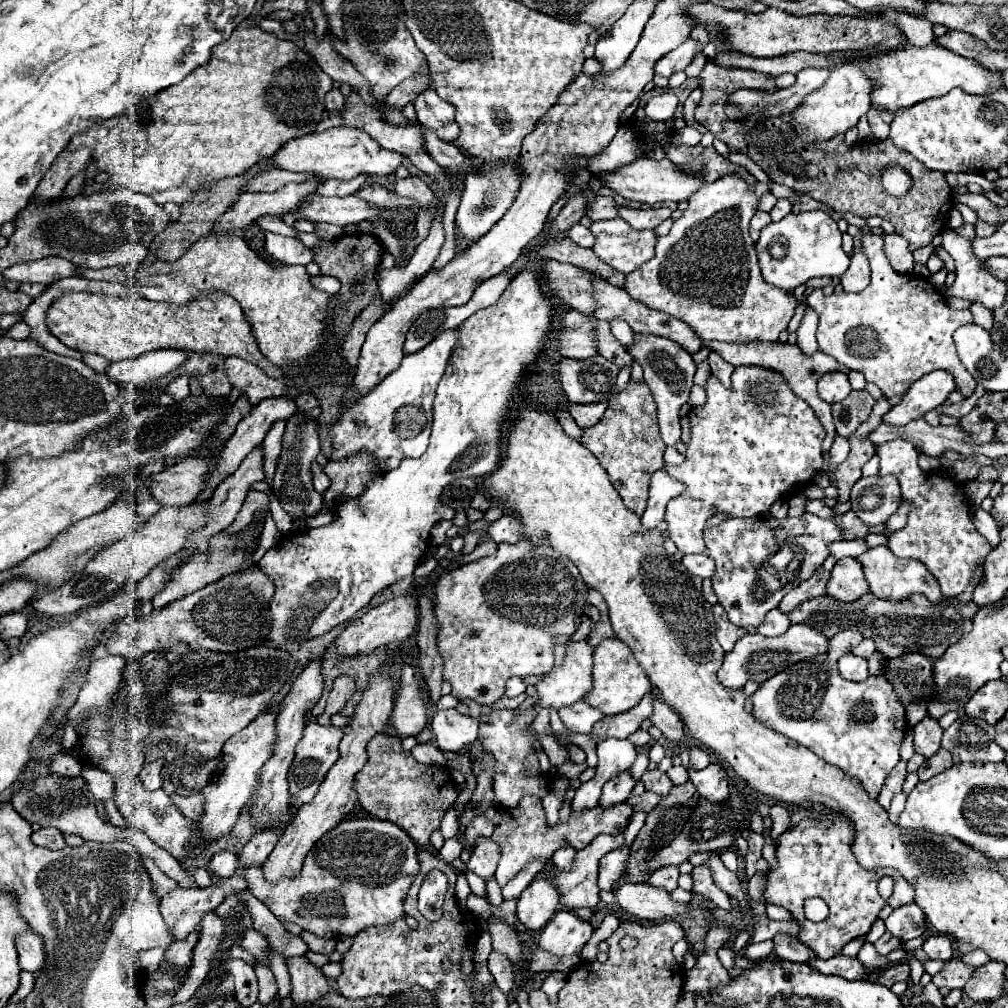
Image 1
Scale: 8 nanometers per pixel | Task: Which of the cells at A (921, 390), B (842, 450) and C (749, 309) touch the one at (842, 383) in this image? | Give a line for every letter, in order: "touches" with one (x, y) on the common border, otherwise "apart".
A: apart
B: apart
C: apart

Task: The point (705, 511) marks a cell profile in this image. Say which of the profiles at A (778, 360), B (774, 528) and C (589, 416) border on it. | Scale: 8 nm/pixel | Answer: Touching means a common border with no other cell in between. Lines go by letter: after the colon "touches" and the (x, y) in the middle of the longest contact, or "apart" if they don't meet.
A: touches (794, 394)
B: touches (749, 516)
C: apart

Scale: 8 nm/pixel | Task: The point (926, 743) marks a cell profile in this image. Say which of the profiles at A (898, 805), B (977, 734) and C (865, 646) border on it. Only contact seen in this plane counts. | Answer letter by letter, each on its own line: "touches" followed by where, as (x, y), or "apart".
A: apart
B: touches (941, 739)
C: apart

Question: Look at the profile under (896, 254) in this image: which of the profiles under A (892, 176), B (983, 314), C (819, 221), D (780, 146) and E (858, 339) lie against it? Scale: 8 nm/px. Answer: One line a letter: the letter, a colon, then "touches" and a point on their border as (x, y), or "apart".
A: apart
B: apart
C: apart
D: touches (906, 241)
E: touches (889, 260)

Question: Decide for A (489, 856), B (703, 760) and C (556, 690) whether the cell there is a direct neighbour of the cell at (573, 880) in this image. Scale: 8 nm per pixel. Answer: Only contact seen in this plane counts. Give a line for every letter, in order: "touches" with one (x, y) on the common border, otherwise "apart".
A: apart
B: apart
C: apart

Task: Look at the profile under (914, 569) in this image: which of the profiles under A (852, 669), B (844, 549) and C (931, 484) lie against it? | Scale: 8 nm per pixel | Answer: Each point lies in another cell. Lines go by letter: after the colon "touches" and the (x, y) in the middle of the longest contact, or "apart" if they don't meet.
A: apart
B: touches (862, 552)
C: touches (922, 564)

